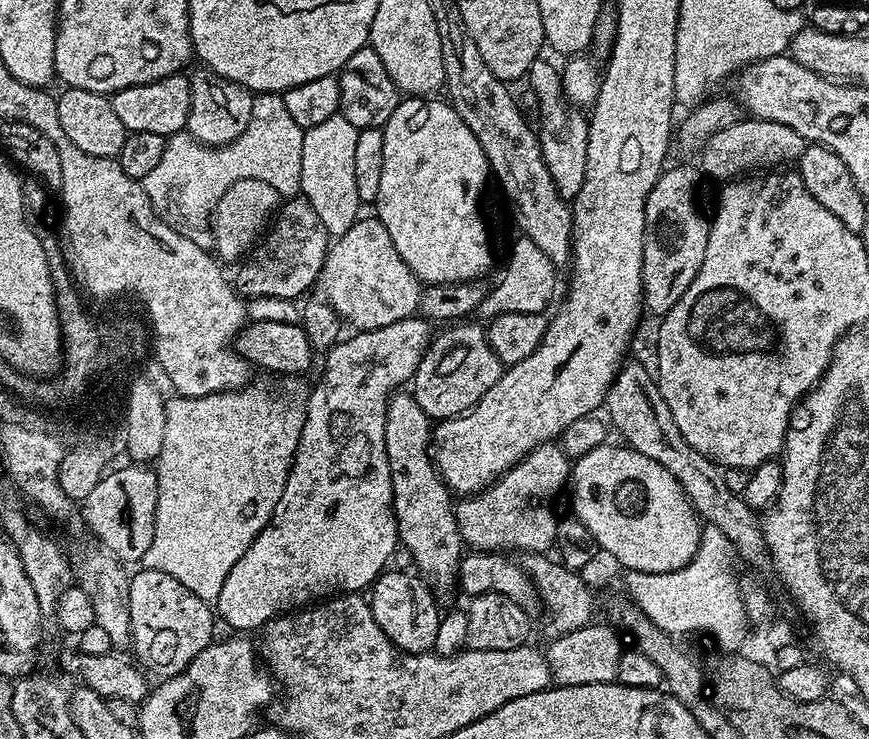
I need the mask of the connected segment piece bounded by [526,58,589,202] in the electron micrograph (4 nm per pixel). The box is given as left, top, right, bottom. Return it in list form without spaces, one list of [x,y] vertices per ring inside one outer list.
[[[547,58],[536,60],[528,71],[526,84],[532,87],[532,96],[536,99],[536,108],[540,111],[540,128],[538,124],[538,135],[540,137],[540,149],[546,170],[550,172],[550,178],[554,180],[554,186],[558,194],[566,201],[576,199],[578,190],[582,190],[582,182],[586,178],[586,146],[588,145],[588,121],[589,117],[584,116],[579,107],[569,100],[564,93],[564,79],[559,67],[555,68]]]

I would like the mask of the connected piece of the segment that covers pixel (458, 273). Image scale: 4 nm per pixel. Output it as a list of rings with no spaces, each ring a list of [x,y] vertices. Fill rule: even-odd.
[[[404,98],[399,106],[390,114],[390,118],[384,124],[384,141],[382,142],[382,183],[378,185],[378,198],[374,205],[375,215],[386,226],[386,234],[394,241],[394,248],[398,254],[402,254],[402,262],[414,270],[414,274],[425,285],[466,283],[469,281],[479,281],[492,268],[492,240],[488,237],[488,224],[484,221],[484,212],[480,209],[480,203],[484,200],[484,191],[490,184],[490,169],[488,159],[478,146],[478,138],[470,134],[470,126],[458,118],[458,114],[452,105],[440,98]]]

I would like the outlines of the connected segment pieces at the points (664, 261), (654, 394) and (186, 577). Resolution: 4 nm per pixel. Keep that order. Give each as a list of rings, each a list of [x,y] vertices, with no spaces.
[[[672,168],[661,172],[644,207],[644,257],[642,258],[643,307],[662,318],[674,302],[690,290],[694,274],[706,254],[709,221],[696,205],[696,172],[692,168]]]
[[[621,363],[616,380],[608,391],[606,409],[608,408],[607,419],[611,427],[620,431],[620,436],[624,439],[621,441],[627,447],[633,448],[638,454],[646,454],[646,458],[654,458],[658,466],[670,470],[670,474],[678,478],[678,486],[682,486],[697,517],[704,524],[718,526],[718,530],[722,530],[730,538],[730,542],[736,547],[737,557],[743,563],[745,560],[752,568],[766,568],[770,557],[757,513],[746,506],[741,493],[732,492],[730,486],[726,486],[724,473],[717,464],[695,452],[690,442],[682,438],[682,430],[678,430],[678,422],[674,422],[674,414],[670,414],[670,406],[666,406],[666,398],[662,398],[660,385],[653,373],[649,369],[648,373],[640,364],[628,363]]]
[[[252,387],[202,398],[173,395],[164,405],[166,436],[162,438],[160,457],[154,462],[154,542],[150,542],[142,564],[150,570],[162,570],[162,574],[170,574],[170,578],[178,578],[186,590],[209,602],[218,598],[218,590],[222,590],[230,566],[246,554],[250,542],[254,542],[266,522],[270,522],[270,514],[274,514],[278,498],[282,498],[304,425],[301,401],[296,401],[288,392],[271,396],[264,388]]]

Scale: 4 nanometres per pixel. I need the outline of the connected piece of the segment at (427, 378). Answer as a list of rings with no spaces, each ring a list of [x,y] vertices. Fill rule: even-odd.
[[[456,322],[444,330],[445,332],[437,331],[433,335],[432,344],[426,350],[414,377],[414,395],[418,406],[422,406],[426,415],[436,422],[449,420],[452,416],[462,416],[471,410],[482,398],[482,394],[486,394],[486,390],[490,390],[490,386],[498,382],[502,371],[501,362],[488,344],[485,329],[479,323]]]

